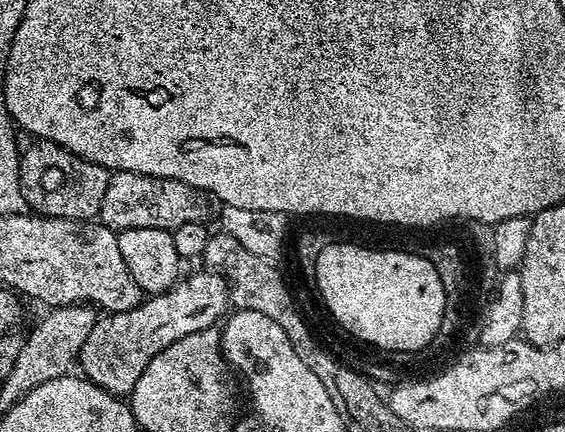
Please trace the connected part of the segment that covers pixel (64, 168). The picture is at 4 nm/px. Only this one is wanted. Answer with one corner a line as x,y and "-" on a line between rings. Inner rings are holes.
32,141
20,156
18,187
24,190
24,199
32,206
29,208
50,219
95,220
102,209
109,178
108,168
79,159
59,143

